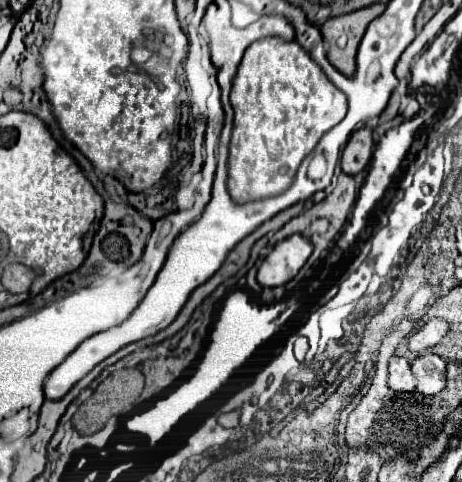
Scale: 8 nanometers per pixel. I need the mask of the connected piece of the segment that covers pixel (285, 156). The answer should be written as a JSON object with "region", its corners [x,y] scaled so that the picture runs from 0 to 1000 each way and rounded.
{"region":[[[569,79],[548,87],[517,133],[509,170],[500,183],[500,220],[509,228],[509,261],[496,303],[496,369],[491,394],[504,419],[535,423],[569,415],[595,402],[613,402],[621,386],[639,373],[639,353],[652,344],[656,328],[686,303],[690,286],[734,257],[751,232],[751,203],[734,191],[699,154],[699,145],[673,124],[673,116],[634,83],[613,87],[604,79]]]}

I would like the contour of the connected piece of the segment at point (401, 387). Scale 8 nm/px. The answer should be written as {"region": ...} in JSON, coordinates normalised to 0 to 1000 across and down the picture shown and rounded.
{"region":[[[846,739],[842,751],[842,805],[859,813],[898,809],[898,780],[890,776],[890,751],[877,739]]]}

